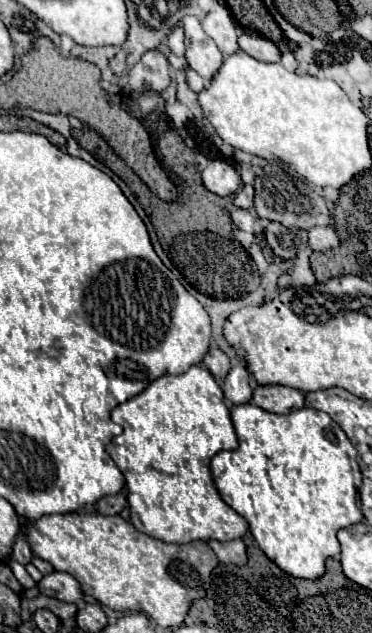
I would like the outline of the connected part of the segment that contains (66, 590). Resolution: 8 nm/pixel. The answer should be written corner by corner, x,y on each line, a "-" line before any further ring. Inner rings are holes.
52,571
50,575
44,575
36,587
40,589
40,593
60,599
60,601
70,601
70,603
80,603
82,601
82,591
78,581
70,575
70,573
62,573
62,571

